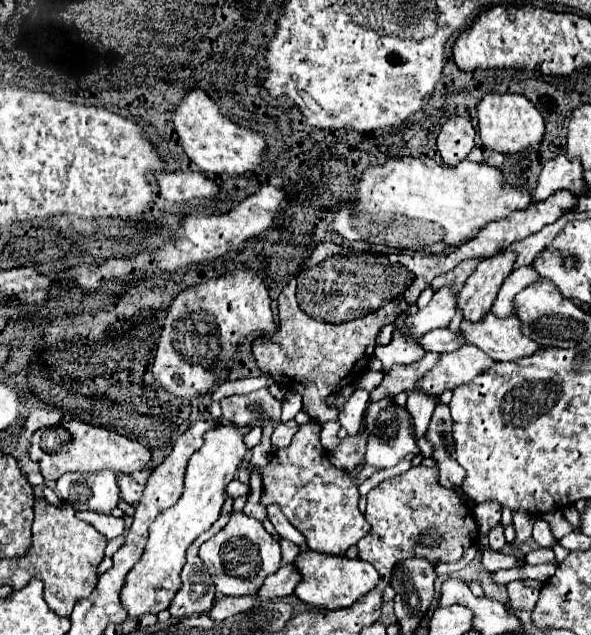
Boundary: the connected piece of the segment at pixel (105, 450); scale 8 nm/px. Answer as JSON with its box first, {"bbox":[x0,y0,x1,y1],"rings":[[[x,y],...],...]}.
{"bbox":[29,421,151,481],"rings":[[[67,421],[63,423],[63,427],[71,433],[71,443],[67,447],[63,447],[61,451],[57,453],[45,453],[41,449],[41,431],[37,431],[31,439],[31,447],[29,447],[29,457],[33,461],[39,463],[41,467],[41,475],[45,481],[57,481],[63,473],[69,473],[69,471],[85,471],[85,473],[97,473],[97,471],[113,471],[113,473],[123,473],[123,475],[131,475],[131,473],[139,473],[147,467],[147,463],[151,461],[151,451],[137,443],[137,441],[131,441],[111,429],[105,429],[105,427],[95,427],[95,425],[89,425],[89,423],[83,423],[83,421]]]}

